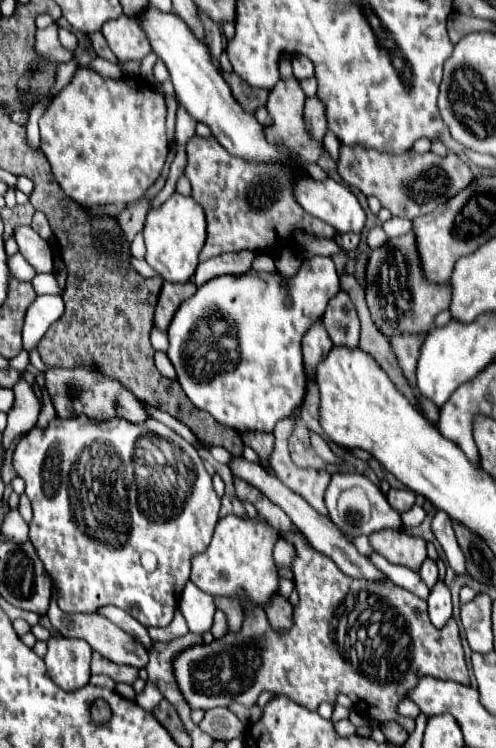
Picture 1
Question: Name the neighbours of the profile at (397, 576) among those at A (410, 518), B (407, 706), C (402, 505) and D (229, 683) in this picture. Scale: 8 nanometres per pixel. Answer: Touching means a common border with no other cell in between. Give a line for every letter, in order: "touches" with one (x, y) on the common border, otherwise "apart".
A: apart
B: apart
C: apart
D: touches (405, 589)

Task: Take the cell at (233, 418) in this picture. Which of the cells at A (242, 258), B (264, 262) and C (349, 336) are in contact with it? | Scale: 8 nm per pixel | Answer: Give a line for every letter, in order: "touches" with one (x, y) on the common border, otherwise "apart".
A: touches (223, 275)
B: touches (262, 272)
C: touches (327, 304)

